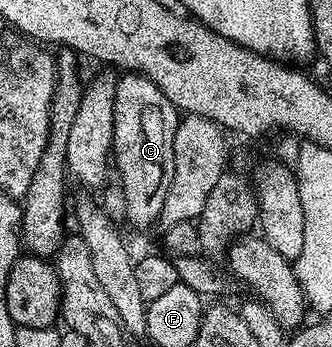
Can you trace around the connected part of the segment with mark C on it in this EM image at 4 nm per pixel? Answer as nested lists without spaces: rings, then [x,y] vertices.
[[[127,72],[122,77],[115,88],[113,162],[119,165],[119,186],[127,205],[127,222],[139,230],[147,230],[158,223],[173,180],[173,136],[181,114],[153,80],[138,72]]]

